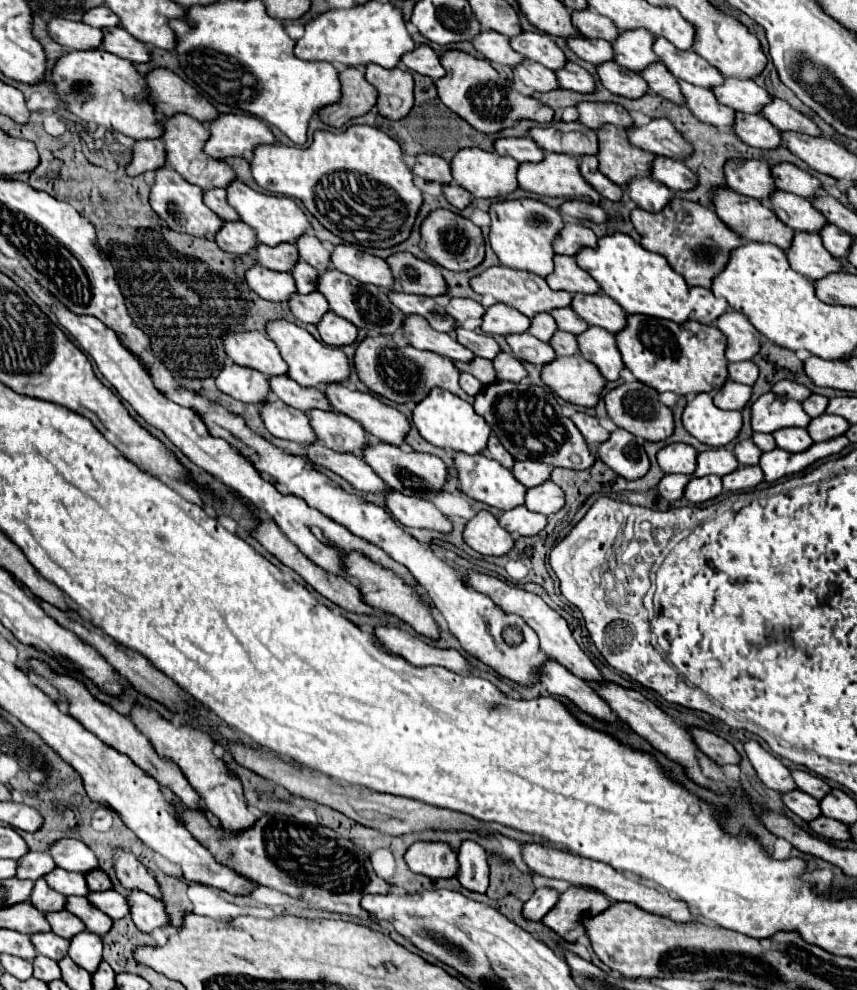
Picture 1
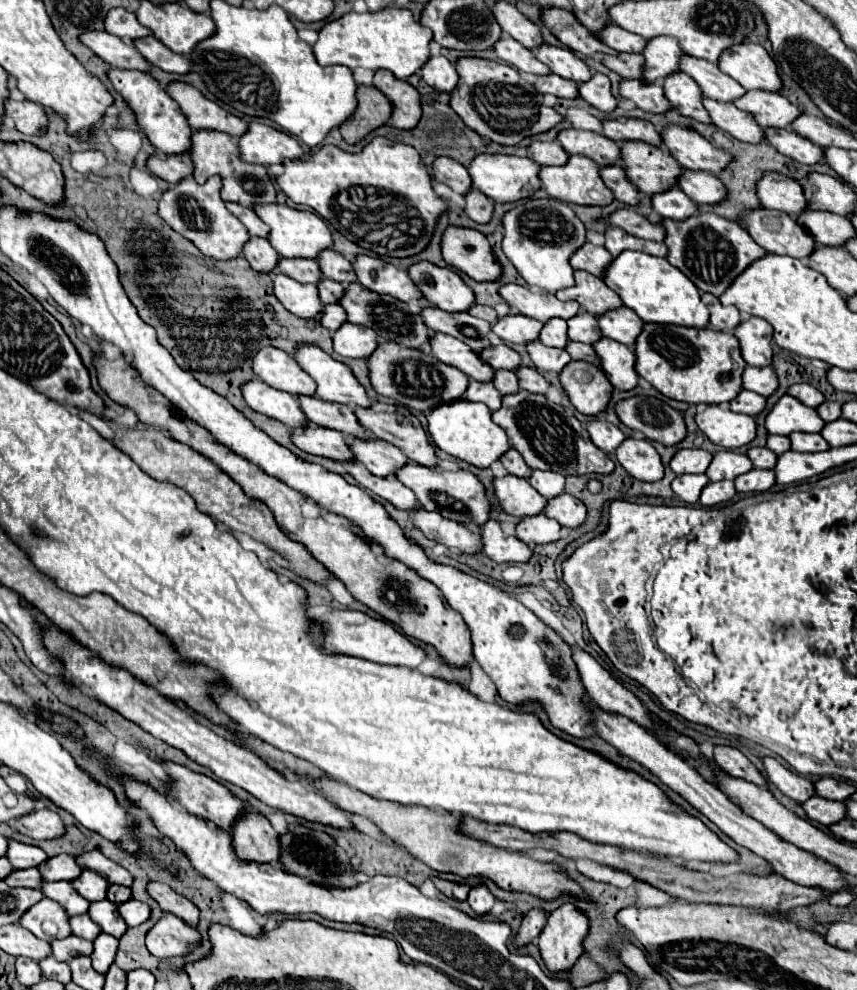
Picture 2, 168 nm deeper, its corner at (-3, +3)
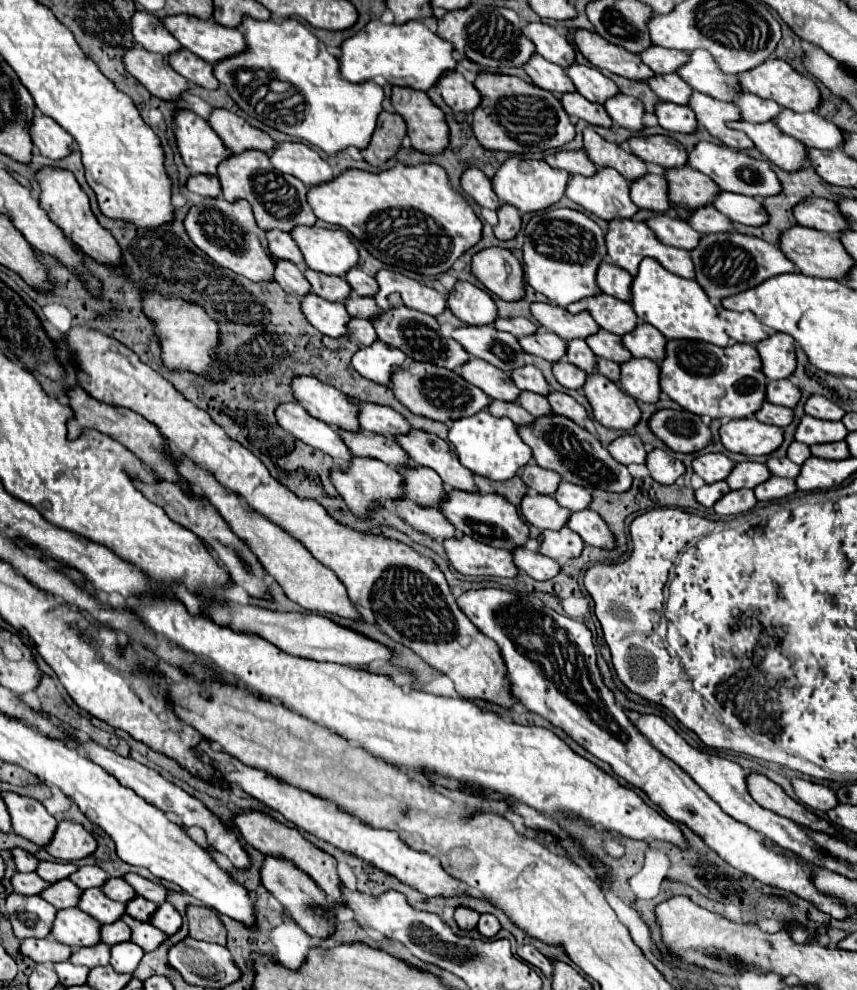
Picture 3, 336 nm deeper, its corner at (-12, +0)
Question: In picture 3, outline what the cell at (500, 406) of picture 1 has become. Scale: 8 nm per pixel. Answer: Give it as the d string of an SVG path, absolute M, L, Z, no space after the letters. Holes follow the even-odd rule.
M554 411L550 415L544 415L542 419L534 419L530 427L518 427L518 435L532 449L532 457L540 467L556 471L564 481L588 489L604 489L614 493L628 491L632 485L632 475L628 473L628 469L616 459L612 459L612 455L588 429L578 427L574 421Z

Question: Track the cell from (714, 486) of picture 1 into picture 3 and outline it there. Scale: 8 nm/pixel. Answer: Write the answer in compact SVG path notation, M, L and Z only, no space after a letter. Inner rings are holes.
M738 489L738 491L730 491L726 493L716 505L714 511L718 515L738 515L738 513L746 513L748 509L752 509L756 505L756 497L752 489Z

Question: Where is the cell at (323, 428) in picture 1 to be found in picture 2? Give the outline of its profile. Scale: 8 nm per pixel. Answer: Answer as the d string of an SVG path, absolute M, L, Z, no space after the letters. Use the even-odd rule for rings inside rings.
M377 438L373 440L351 440L351 448L355 458L367 466L369 472L375 476L395 476L397 468L403 468L409 464L409 458L393 444L381 442Z

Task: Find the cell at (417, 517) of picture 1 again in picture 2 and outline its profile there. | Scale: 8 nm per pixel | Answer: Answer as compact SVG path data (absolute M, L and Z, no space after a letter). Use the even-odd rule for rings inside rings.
M417 508L413 512L417 528L433 542L445 544L447 548L455 548L463 554L479 554L483 550L481 534L469 532L463 524L457 524L453 520L445 520L443 516L437 516L437 512L425 512L423 508Z

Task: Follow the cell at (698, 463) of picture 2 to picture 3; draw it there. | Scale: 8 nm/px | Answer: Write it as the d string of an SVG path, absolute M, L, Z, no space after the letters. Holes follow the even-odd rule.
M704 453L692 461L692 469L700 475L706 483L716 483L728 477L732 471L734 461L730 461L724 453Z

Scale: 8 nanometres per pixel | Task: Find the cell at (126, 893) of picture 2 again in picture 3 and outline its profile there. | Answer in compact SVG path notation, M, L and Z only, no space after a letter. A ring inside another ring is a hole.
M134 897L134 899L130 899L130 903L126 903L126 913L138 921L148 921L148 917L154 911L156 911L156 905L142 897Z

